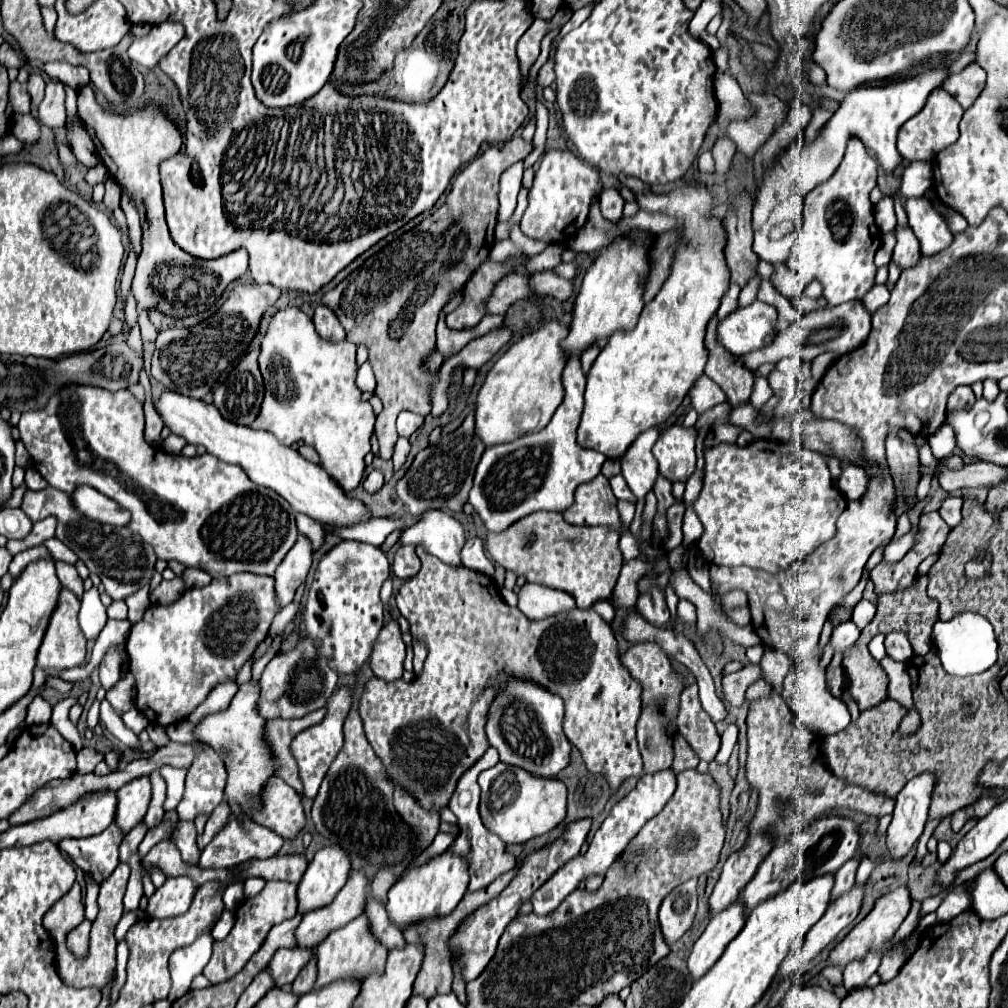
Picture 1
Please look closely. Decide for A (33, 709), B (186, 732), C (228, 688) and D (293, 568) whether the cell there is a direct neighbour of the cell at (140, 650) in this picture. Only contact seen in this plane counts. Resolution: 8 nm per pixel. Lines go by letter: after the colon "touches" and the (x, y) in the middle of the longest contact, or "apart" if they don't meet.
A: apart
B: touches (176, 722)
C: touches (209, 693)
D: touches (274, 594)

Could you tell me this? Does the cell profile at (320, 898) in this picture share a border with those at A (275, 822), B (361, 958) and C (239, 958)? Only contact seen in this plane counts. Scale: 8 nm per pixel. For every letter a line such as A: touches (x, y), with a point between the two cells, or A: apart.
A: apart
B: apart
C: touches (297, 898)

